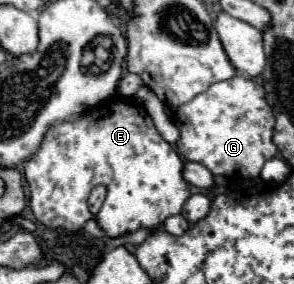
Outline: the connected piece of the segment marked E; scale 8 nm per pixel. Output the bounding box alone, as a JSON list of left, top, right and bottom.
[24,100,190,238]

